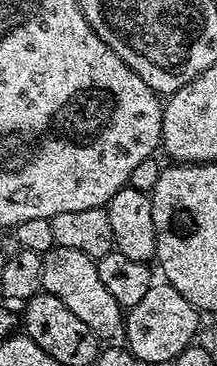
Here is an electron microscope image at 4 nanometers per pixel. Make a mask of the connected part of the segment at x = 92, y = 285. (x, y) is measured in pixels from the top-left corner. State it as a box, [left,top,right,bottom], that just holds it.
[41,245,123,341]

